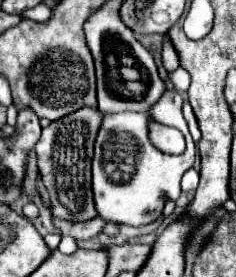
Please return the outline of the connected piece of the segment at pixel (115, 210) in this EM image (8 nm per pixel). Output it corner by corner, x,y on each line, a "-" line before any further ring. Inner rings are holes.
166,91
148,113
122,111
114,115
104,115
100,125
94,163
92,163
92,191
98,215
110,223
126,225
146,225
162,215
164,203
176,201
180,197
180,179
194,165
196,145
190,137
188,125
182,115
182,95
178,91
-
154,119
162,125
176,127
186,139
186,149
180,155
166,155
156,149
148,139
148,121

